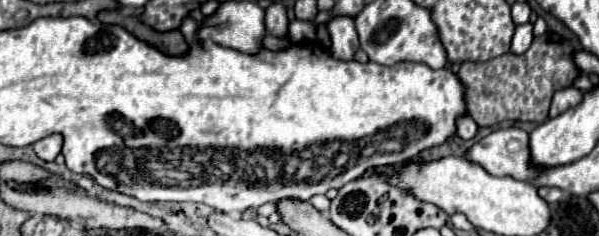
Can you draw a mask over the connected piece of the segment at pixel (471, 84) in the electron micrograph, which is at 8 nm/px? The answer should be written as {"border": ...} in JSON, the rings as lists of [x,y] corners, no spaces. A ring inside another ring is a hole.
{"border":[[[540,36],[534,38],[534,44],[522,56],[508,52],[486,62],[462,62],[458,76],[466,86],[468,114],[486,128],[496,126],[504,120],[522,120],[536,124],[546,122],[552,94],[560,88],[570,86],[580,72],[572,60],[572,52],[574,48],[570,42],[564,40],[552,44],[546,40],[546,36]]]}

